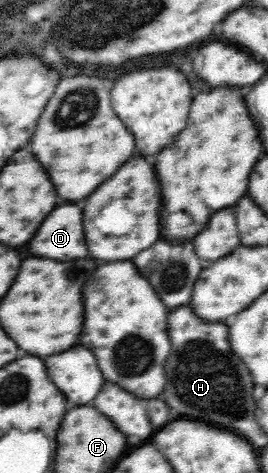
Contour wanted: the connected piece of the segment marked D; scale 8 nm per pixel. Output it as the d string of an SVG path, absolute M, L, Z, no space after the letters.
M65 205L53 209L29 241L29 257L55 259L59 263L87 257L81 229L81 209Z

